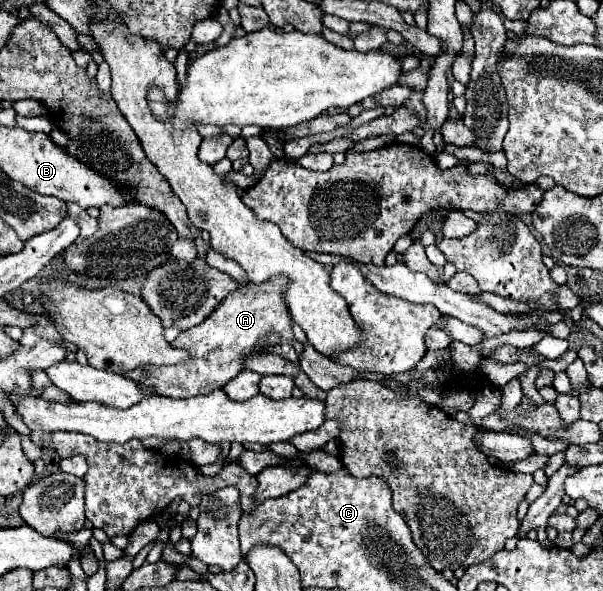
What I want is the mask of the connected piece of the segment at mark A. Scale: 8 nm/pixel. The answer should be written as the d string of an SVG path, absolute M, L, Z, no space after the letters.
M286 275L272 277L260 285L240 285L234 293L222 299L222 303L200 325L180 333L174 341L174 347L190 351L190 363L182 363L182 367L144 367L148 375L140 381L142 387L154 387L164 397L208 395L234 379L242 371L244 355L252 353L276 353L294 365L300 365L292 347L294 321L284 301L288 285L290 279Z

